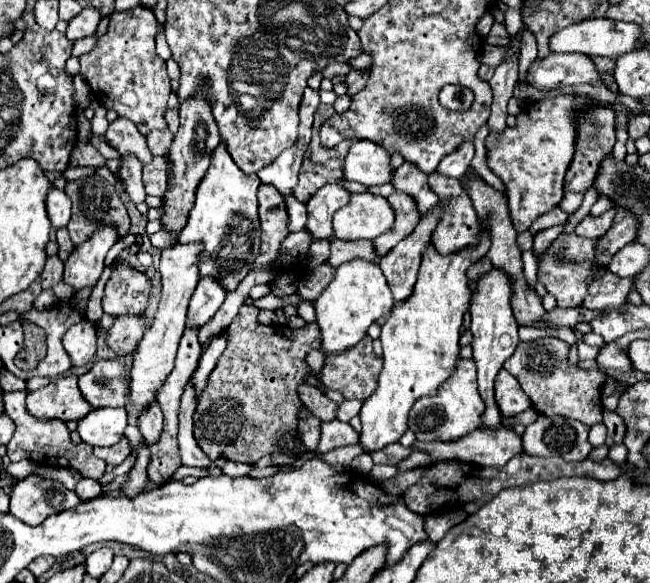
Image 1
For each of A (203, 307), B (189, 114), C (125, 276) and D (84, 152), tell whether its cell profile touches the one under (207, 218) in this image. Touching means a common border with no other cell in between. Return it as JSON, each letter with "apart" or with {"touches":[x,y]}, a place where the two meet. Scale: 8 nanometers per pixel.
{"A":{"touches":[216,281]},"B":{"touches":[196,189]},"C":"apart","D":"apart"}

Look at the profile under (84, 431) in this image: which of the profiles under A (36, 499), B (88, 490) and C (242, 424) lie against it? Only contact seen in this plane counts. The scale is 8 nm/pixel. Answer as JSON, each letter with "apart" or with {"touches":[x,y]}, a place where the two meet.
{"A":"apart","B":"apart","C":"apart"}

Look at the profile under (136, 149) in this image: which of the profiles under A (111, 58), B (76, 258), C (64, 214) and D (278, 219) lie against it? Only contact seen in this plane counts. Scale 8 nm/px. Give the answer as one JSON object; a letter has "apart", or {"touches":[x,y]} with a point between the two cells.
{"A":{"touches":[132,123]},"B":"apart","C":"apart","D":"apart"}

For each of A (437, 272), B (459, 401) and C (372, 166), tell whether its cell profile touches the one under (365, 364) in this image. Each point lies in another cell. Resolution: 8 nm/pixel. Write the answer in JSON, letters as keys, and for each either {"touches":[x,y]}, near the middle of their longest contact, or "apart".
{"A":{"touches":[377,380]},"B":"apart","C":"apart"}

